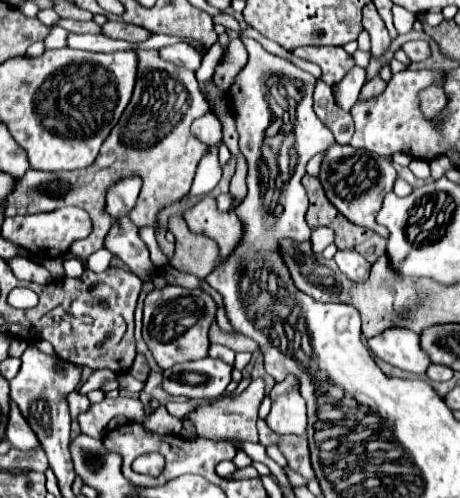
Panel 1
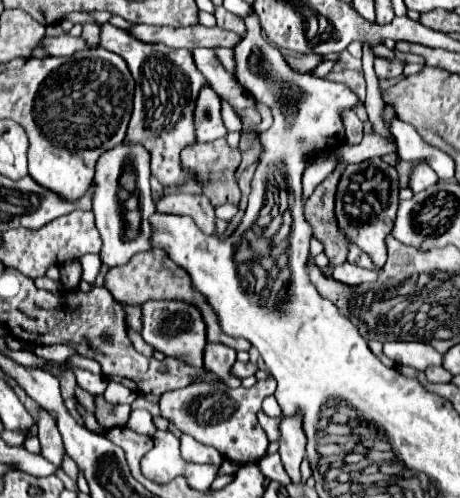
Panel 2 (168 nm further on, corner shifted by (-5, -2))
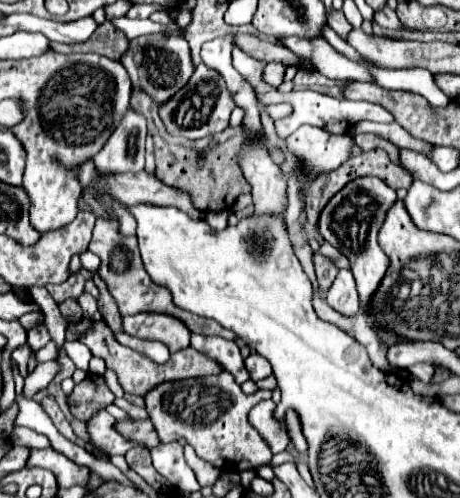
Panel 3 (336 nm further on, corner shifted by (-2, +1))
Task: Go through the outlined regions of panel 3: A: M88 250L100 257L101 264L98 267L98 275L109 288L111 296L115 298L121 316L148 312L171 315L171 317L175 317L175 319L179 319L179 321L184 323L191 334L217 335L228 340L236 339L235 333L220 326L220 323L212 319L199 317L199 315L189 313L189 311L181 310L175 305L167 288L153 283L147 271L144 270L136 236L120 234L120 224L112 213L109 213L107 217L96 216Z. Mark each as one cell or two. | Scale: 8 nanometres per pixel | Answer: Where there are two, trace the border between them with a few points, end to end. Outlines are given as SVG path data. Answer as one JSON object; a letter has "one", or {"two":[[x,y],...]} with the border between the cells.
{"A":"one"}

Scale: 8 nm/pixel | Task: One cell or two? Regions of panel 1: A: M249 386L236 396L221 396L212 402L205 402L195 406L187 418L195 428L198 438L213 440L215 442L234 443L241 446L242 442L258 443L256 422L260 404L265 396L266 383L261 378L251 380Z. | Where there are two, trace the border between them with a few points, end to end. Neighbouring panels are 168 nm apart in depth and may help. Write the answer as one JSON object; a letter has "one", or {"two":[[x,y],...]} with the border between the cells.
{"A":"one"}

